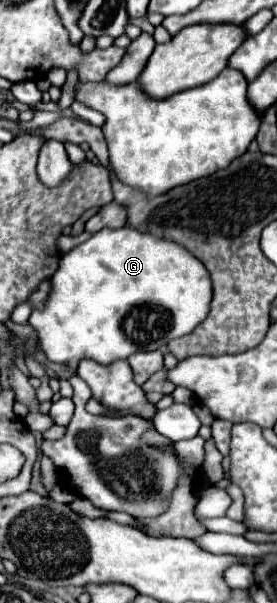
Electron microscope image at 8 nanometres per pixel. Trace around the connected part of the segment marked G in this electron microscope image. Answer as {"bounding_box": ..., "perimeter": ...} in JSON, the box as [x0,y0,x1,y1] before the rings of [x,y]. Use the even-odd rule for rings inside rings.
{"bounding_box":[30,226,212,368],"perimeter":[[[132,226],[120,230],[100,230],[84,244],[76,246],[60,258],[60,266],[52,276],[52,292],[44,310],[32,310],[30,324],[38,334],[40,348],[52,362],[66,362],[72,368],[80,360],[90,358],[110,364],[128,358],[138,350],[160,350],[174,338],[190,334],[206,316],[212,302],[212,282],[204,262],[184,250],[178,242],[138,234]]]}

